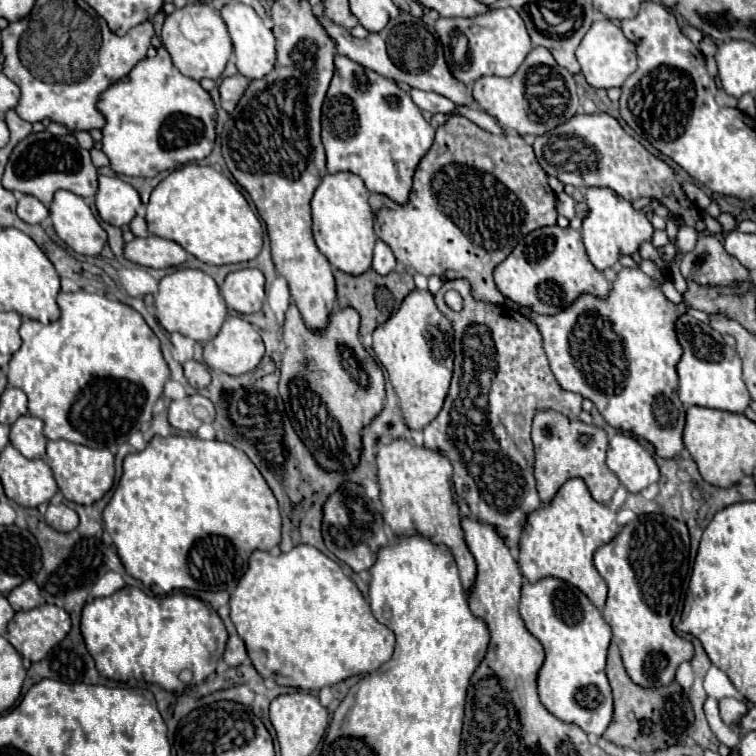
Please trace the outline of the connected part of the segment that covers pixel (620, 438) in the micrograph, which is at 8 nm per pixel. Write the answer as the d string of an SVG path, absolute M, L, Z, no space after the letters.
M616 433L612 437L606 465L618 475L620 483L626 485L630 493L638 493L660 479L660 469L654 457L632 435Z

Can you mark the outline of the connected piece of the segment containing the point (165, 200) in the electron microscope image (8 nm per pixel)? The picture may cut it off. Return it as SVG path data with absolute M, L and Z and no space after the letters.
M184 165L162 179L148 201L148 233L172 239L208 265L254 259L262 249L262 225L236 185L214 167Z

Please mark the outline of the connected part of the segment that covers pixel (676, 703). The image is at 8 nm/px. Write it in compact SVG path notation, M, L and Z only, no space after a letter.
M610 643L608 649L606 675L614 693L614 719L604 731L604 739L638 753L652 755L652 751L676 745L686 735L686 729L692 723L692 707L684 695L684 689L676 681L672 681L668 687L640 687L632 683L622 665L616 643Z

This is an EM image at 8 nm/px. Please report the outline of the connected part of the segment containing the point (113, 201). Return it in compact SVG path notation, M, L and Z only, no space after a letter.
M116 175L98 177L96 209L102 221L116 225L116 227L128 225L134 219L140 205L142 205L140 195L126 181L122 181Z

